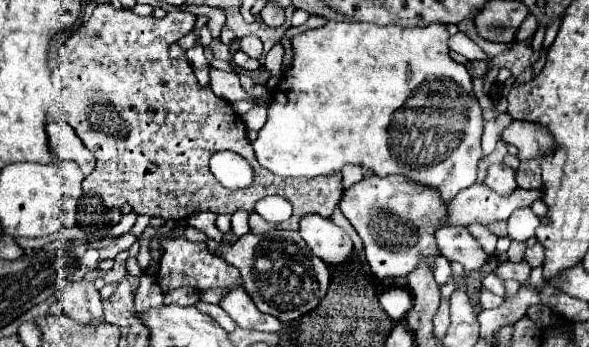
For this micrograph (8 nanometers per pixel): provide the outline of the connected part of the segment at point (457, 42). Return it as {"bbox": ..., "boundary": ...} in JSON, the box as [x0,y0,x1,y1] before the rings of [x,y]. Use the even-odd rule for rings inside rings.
{"bbox":[449,32,489,60],"boundary":[[[457,32],[455,36],[449,38],[449,50],[463,54],[467,60],[489,60],[489,56],[463,32]]]}

